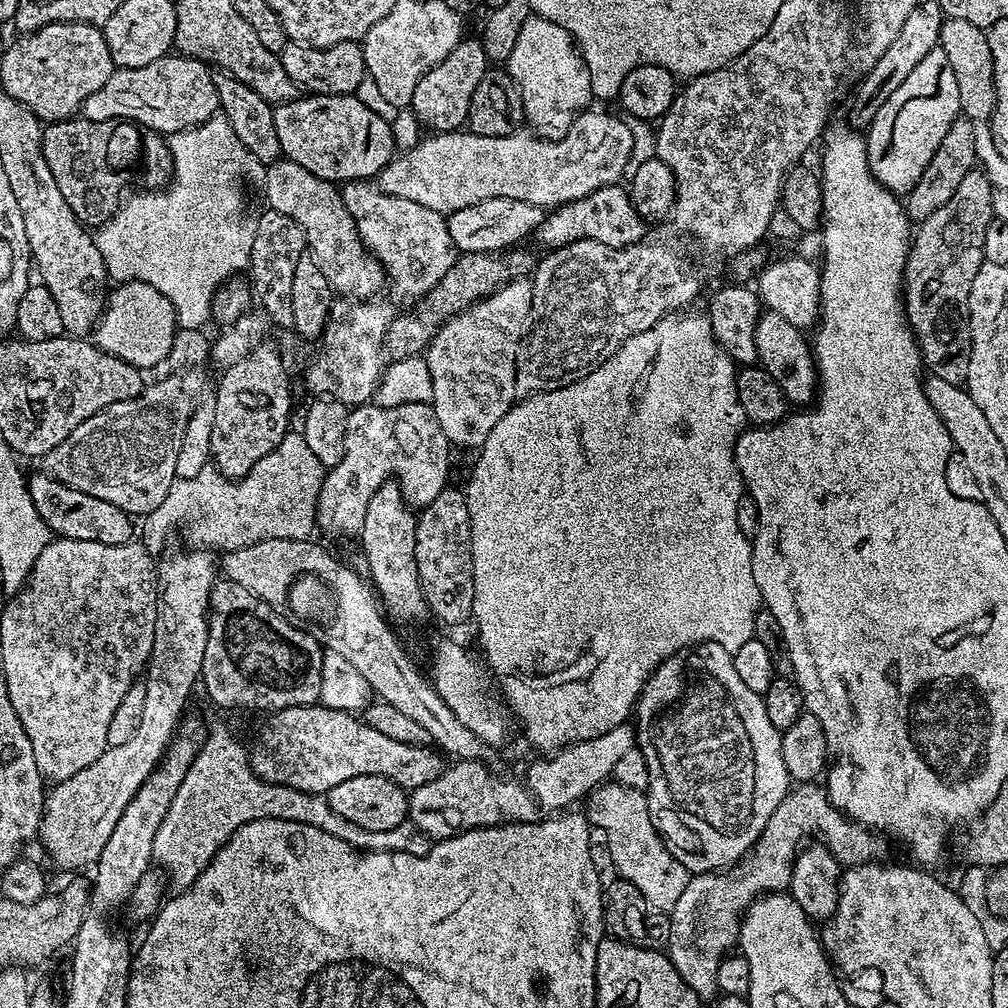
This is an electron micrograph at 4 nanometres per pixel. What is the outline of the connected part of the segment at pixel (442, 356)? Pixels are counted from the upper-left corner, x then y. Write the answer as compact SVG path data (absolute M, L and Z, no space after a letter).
M512 280L479 300L464 312L449 318L432 335L422 357L433 383L431 406L449 445L479 450L490 430L514 407L516 352L530 323L532 281Z

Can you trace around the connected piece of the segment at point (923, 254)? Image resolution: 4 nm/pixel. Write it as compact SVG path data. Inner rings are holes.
M973 170L962 178L950 202L934 210L930 218L919 221L910 240L908 261L904 267L902 299L908 327L916 335L923 367L942 382L967 385L970 370L972 331L968 317L970 286L974 274L984 265L986 230L993 220L994 188L983 170Z

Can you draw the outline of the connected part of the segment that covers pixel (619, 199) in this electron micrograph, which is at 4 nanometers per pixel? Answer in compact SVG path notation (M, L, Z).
M611 184L599 188L594 194L586 194L586 198L578 198L574 202L566 202L551 209L543 222L536 227L534 240L537 240L544 250L561 248L579 240L593 240L606 246L625 248L645 239L644 224L645 217L636 209L629 189L620 184Z

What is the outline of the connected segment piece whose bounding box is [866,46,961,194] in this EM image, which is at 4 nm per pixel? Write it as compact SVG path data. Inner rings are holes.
M937 46L914 66L906 82L882 102L866 129L868 165L874 178L892 192L908 193L922 178L922 170L930 166L930 158L934 158L934 150L938 150L946 130L960 115L958 82L946 54Z

